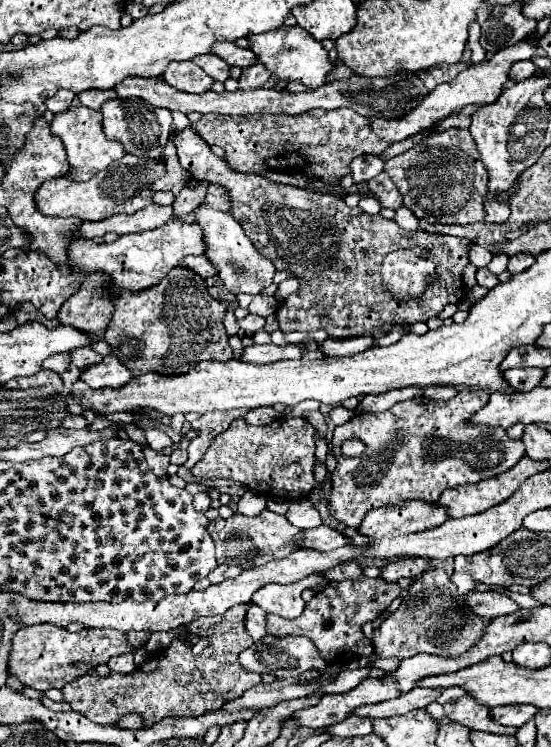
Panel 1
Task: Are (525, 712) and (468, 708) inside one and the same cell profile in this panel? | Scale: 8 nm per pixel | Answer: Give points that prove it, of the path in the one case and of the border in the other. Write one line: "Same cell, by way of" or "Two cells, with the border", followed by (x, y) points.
Two cells, with the border (491, 709), (492, 718), (494, 718), (494, 720), (498, 722), (498, 724), (503, 724), (504, 726), (513, 726), (517, 729)

